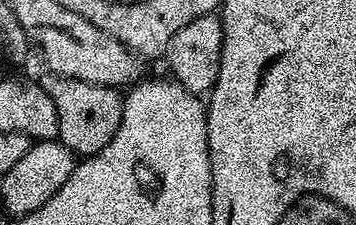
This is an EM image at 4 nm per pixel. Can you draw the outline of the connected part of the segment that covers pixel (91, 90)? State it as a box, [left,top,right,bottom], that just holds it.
[38,73,124,157]

